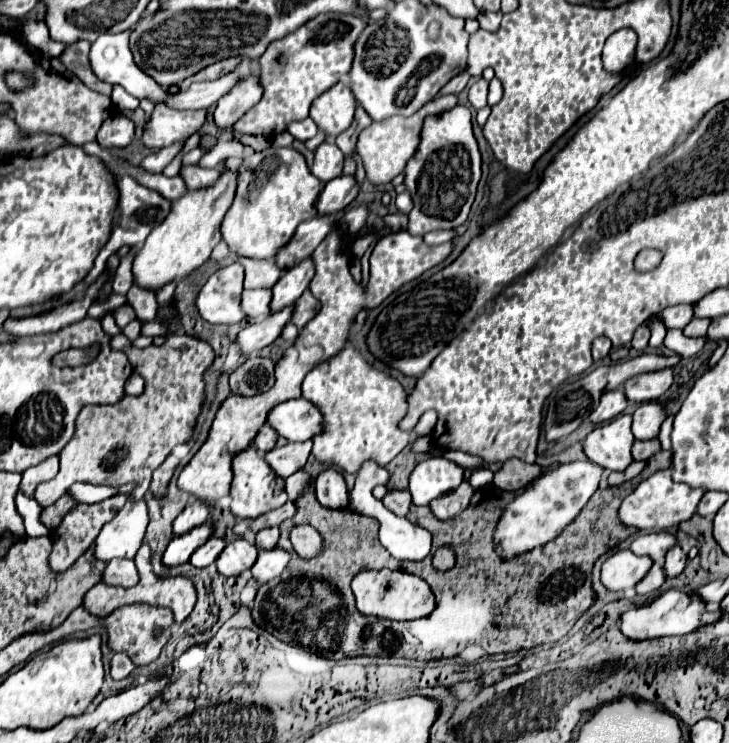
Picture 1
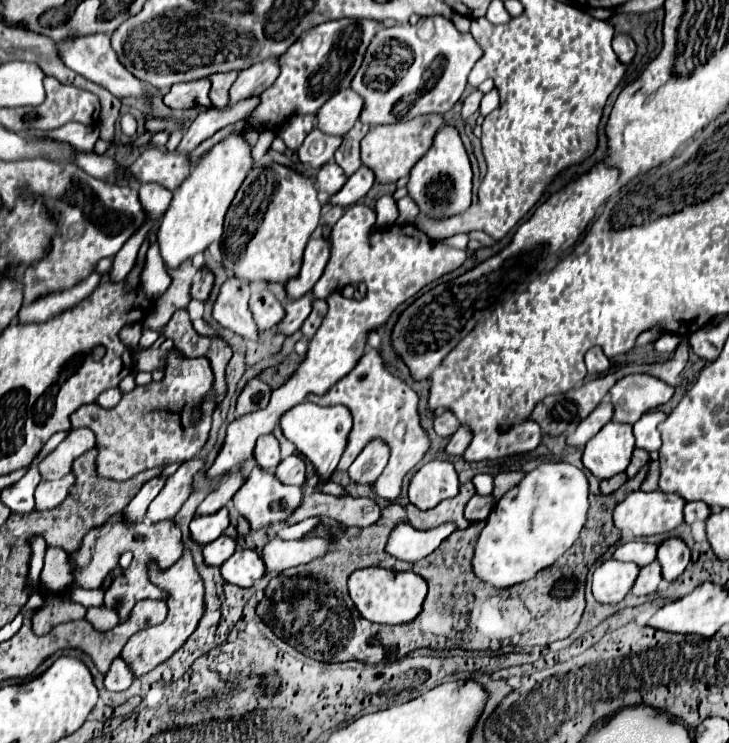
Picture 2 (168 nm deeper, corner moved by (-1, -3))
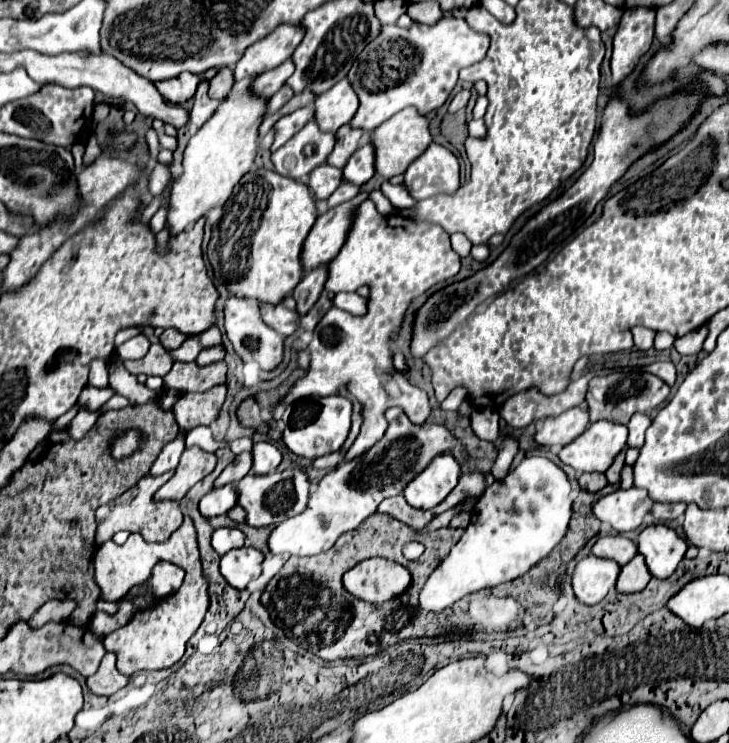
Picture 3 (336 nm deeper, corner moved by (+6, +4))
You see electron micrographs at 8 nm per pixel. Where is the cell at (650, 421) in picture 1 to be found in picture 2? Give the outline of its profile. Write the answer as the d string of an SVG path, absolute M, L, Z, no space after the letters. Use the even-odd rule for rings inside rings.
M648 411L634 423L634 435L636 435L636 447L646 451L658 451L660 449L660 431L658 425L668 415L664 411Z

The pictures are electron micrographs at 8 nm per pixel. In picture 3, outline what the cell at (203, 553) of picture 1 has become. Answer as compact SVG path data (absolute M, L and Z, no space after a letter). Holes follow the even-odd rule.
M217 528L213 532L211 544L223 556L233 548L241 548L245 544L245 534L239 528Z

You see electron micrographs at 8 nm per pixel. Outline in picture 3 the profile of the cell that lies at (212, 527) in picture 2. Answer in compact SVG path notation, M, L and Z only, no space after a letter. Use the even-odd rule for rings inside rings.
M227 484L227 486L221 486L221 488L213 488L209 494L205 494L201 498L199 510L201 510L203 516L213 518L213 516L227 514L235 504L237 504L237 492L231 484Z

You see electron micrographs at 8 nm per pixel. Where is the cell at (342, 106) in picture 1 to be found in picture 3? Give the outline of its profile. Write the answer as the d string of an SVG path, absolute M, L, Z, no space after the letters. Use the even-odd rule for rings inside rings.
M343 78L325 94L319 94L315 100L315 120L323 132L337 132L339 126L349 124L359 108L359 98L349 86L349 80Z

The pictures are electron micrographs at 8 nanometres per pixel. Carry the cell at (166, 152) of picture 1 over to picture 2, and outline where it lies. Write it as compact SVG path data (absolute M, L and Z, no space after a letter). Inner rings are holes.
M250 97L246 101L240 101L232 107L224 107L224 109L218 109L218 107L212 107L204 113L200 113L194 123L186 129L180 145L178 145L178 153L186 153L190 155L204 139L212 137L218 129L238 121L238 119L246 119L248 113L258 105L258 97Z

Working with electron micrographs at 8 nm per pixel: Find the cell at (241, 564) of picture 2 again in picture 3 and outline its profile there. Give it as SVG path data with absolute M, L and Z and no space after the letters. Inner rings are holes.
M251 546L235 548L221 558L221 574L233 588L243 590L251 580L259 578L263 558L265 554L257 548Z

